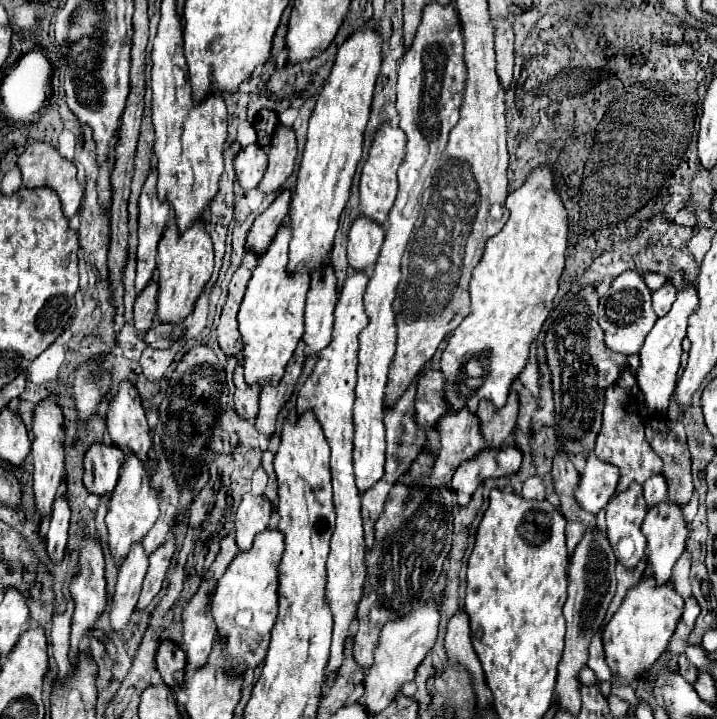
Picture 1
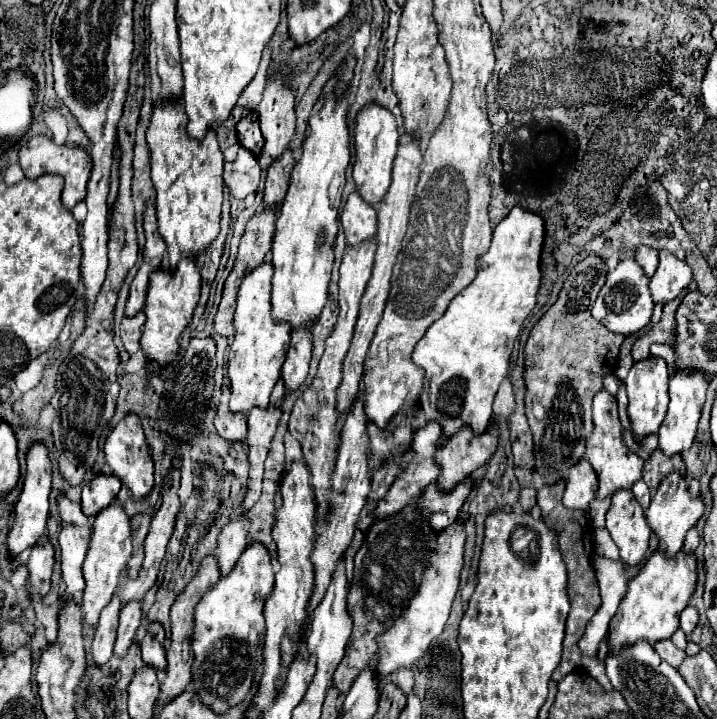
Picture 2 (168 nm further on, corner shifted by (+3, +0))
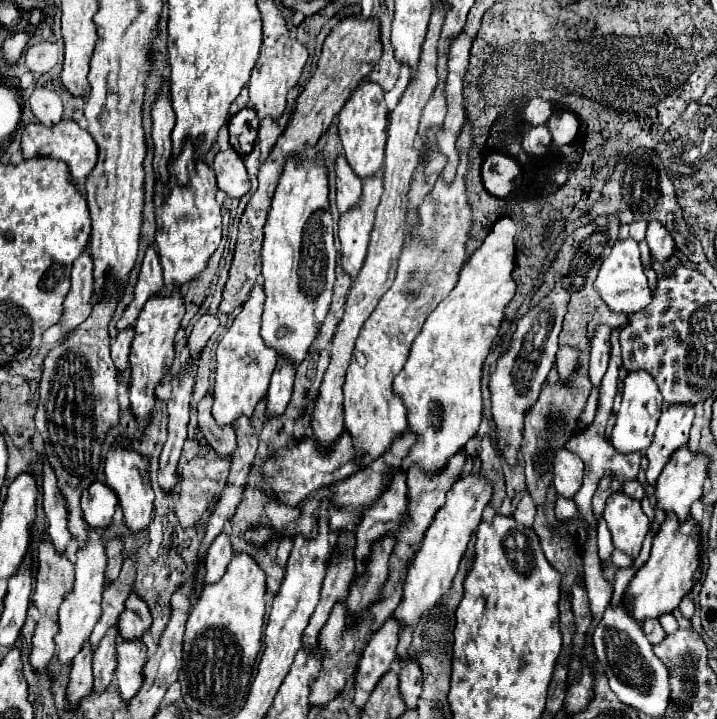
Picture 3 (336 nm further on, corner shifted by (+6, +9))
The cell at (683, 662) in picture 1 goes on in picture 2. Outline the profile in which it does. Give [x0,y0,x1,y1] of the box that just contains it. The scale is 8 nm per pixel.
[654,640,686,668]

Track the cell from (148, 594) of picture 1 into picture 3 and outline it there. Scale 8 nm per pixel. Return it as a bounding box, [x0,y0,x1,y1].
[93,625,119,693]

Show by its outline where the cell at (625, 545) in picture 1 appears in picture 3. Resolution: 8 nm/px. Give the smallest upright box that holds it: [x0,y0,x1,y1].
[603,491,649,559]

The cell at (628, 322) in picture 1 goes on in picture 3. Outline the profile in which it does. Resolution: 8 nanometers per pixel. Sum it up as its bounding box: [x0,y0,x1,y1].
[595,239,651,313]

